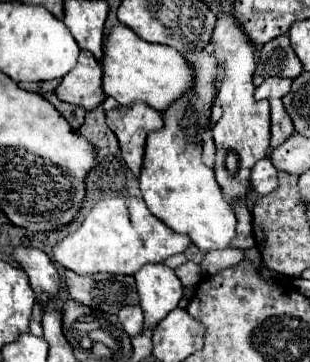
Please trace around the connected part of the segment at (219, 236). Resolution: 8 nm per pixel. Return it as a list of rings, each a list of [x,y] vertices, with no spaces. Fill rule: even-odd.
[[[193,53],[185,57],[195,65],[195,87],[189,95],[175,101],[167,113],[163,113],[163,129],[147,137],[145,163],[139,177],[141,193],[153,215],[167,227],[175,229],[175,233],[189,235],[197,249],[227,249],[233,245],[237,235],[233,205],[223,197],[213,169],[201,161],[201,135],[207,131],[215,95],[213,79],[219,67],[209,53]]]

